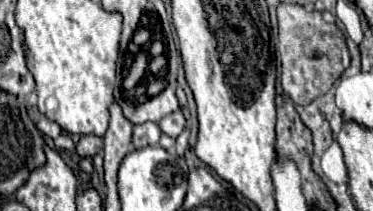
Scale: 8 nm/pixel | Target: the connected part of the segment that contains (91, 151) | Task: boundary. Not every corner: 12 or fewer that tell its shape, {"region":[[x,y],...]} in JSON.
{"region":[[84,135],[76,145],[78,155],[94,157],[104,149],[104,139]]}

